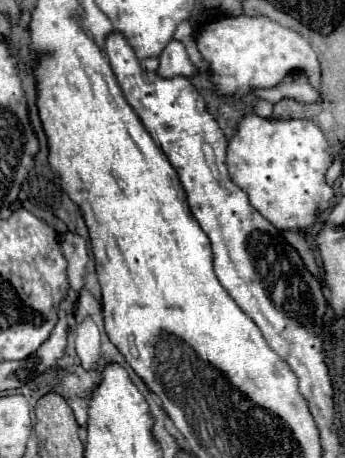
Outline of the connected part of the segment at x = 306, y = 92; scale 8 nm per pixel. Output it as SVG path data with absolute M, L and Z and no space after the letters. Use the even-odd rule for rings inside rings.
M302 72L288 74L280 82L280 86L276 86L276 88L270 88L270 90L262 90L262 88L256 90L254 88L252 94L258 96L258 98L266 98L272 104L276 104L282 98L294 98L294 100L300 100L300 102L322 102L322 96L308 84L306 74L302 74Z

